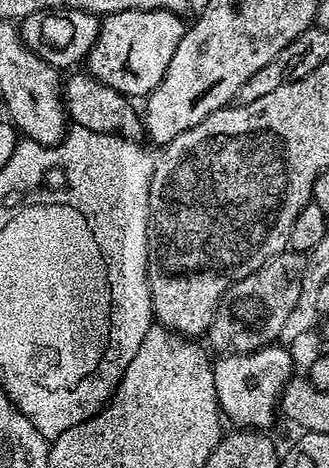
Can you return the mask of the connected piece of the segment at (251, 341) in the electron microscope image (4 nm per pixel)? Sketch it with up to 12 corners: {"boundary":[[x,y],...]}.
{"boundary":[[274,256],[224,293],[211,349],[249,354],[279,339],[306,257]]}

